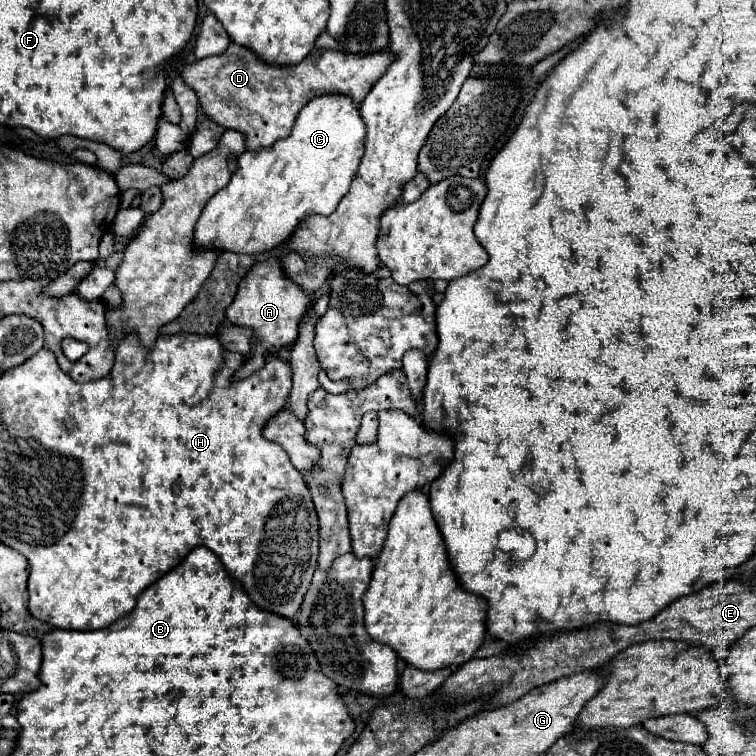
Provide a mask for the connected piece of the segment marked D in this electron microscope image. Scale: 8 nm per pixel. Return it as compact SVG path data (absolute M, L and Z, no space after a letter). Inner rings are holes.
M231 43L223 55L205 57L197 63L185 65L181 77L197 93L207 117L225 129L241 131L247 149L259 149L271 147L275 141L289 137L297 113L317 95L347 95L359 107L369 89L387 71L391 59L393 53L389 49L367 55L315 49L297 65L269 65L251 49ZM283 73L289 79L287 87L279 81Z

